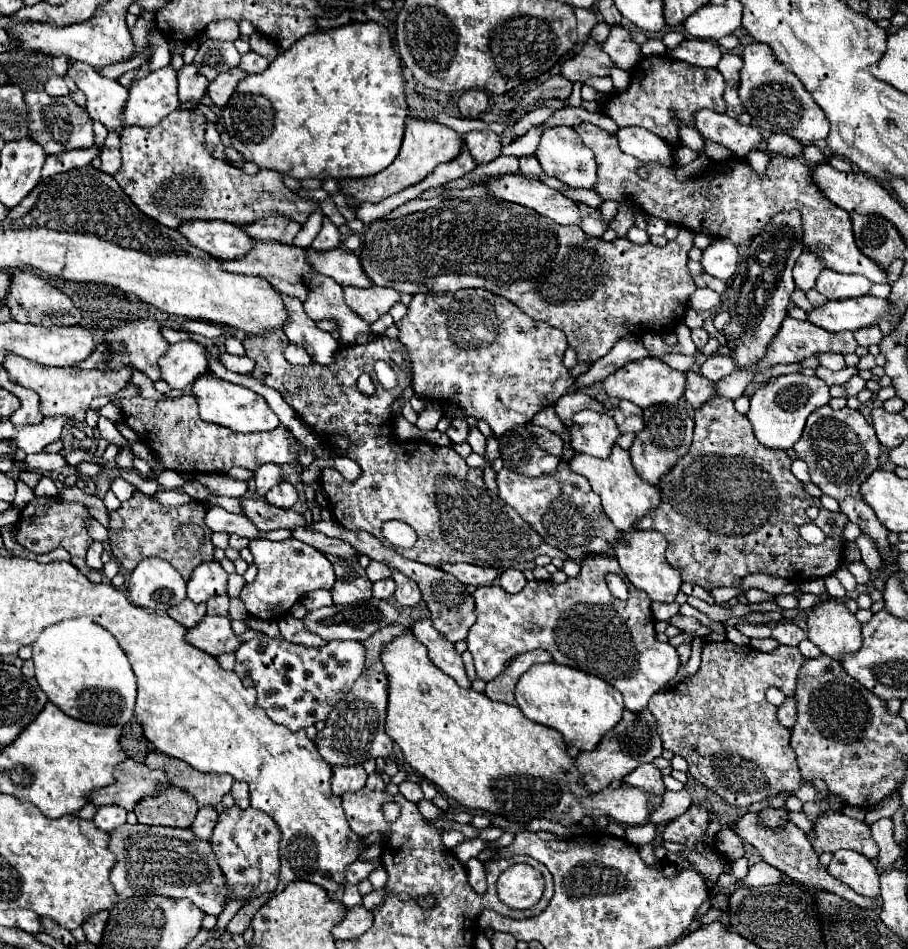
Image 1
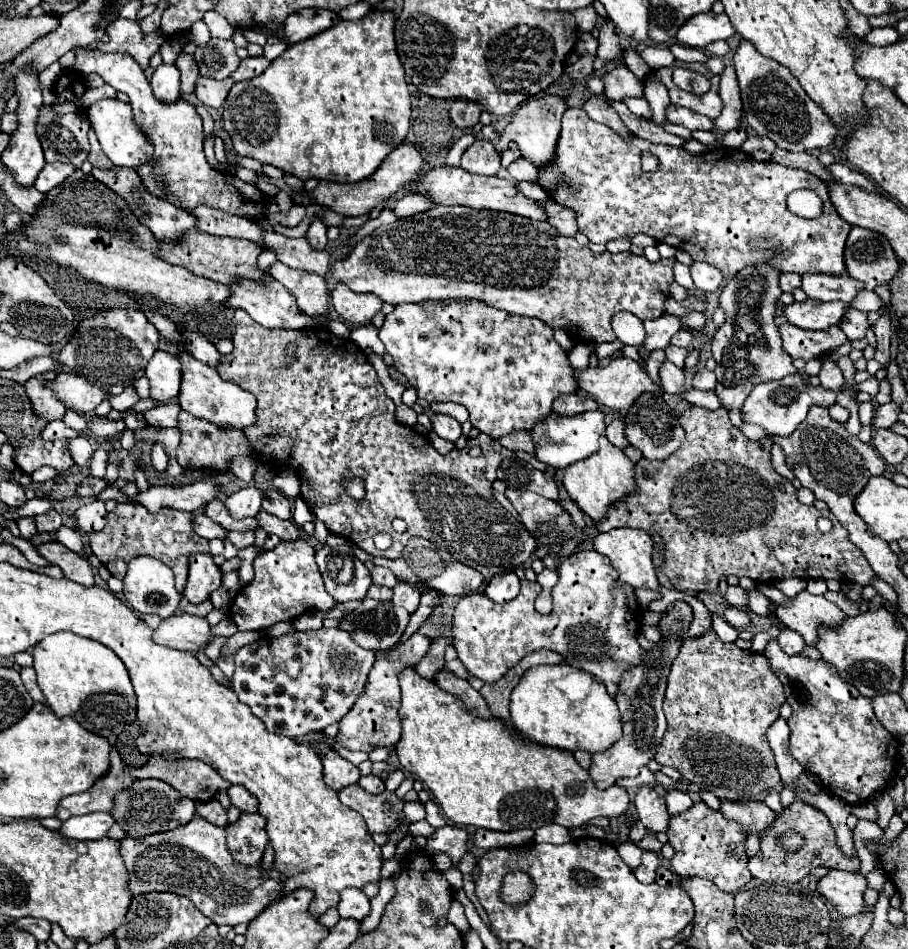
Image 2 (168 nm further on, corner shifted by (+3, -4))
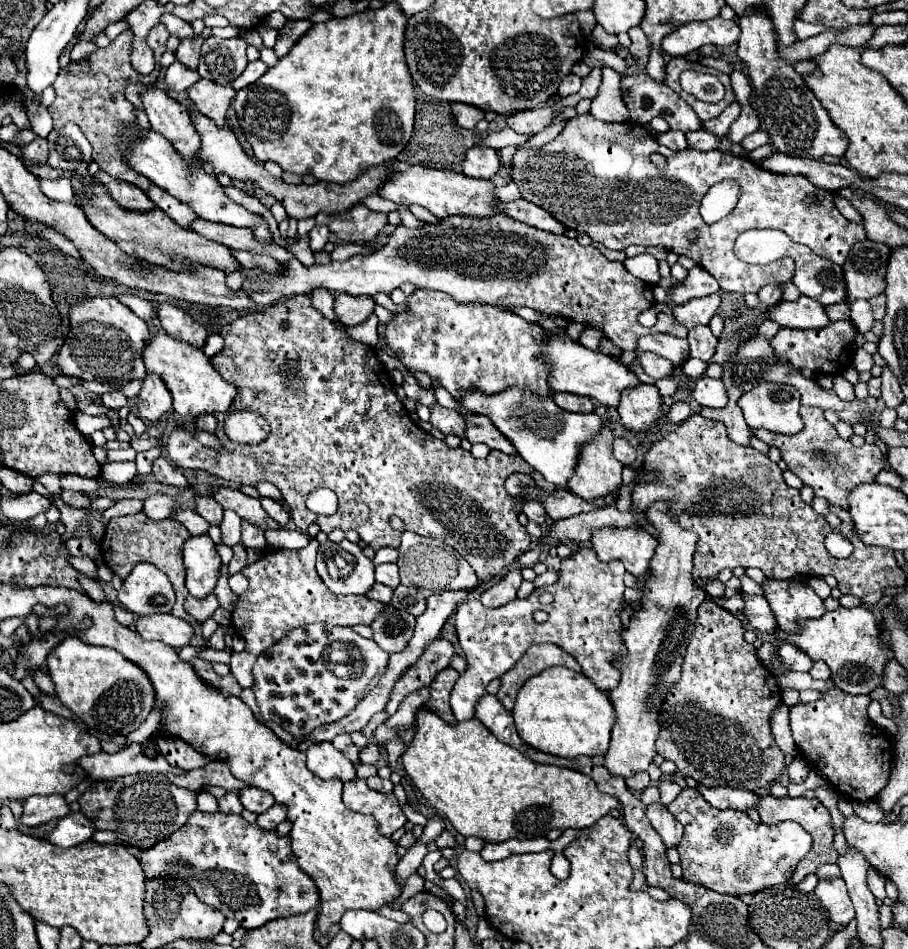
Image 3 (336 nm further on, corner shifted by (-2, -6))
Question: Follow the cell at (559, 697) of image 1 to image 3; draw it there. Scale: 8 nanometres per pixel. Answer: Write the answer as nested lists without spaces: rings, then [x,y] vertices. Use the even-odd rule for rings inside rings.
[[[553,666],[523,684],[515,700],[513,718],[517,734],[525,744],[547,754],[575,758],[607,752],[611,738],[609,732],[617,720],[617,714],[611,708],[609,696],[595,688],[585,674]]]

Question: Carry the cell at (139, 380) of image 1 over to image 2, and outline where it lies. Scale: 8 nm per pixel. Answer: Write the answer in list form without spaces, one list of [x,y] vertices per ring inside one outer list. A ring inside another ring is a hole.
[[[128,386],[124,392],[120,392],[120,394],[116,394],[114,398],[110,398],[110,404],[112,404],[112,408],[116,408],[116,410],[128,410],[128,408],[132,408],[138,400],[140,400],[140,396],[136,394],[136,388],[134,388],[134,386]]]

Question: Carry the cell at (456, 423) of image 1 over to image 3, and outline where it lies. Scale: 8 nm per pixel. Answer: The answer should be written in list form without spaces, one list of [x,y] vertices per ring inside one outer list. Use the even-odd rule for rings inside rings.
[[[433,404],[431,408],[431,426],[441,430],[443,434],[455,434],[459,438],[463,438],[463,432],[465,432],[465,422],[463,422],[463,416],[457,412],[457,410],[451,410],[451,408],[443,408],[441,404]]]

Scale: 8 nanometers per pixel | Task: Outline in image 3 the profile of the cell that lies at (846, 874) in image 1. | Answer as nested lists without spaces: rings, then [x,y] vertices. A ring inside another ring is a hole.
[[[821,878],[819,884],[815,886],[815,894],[827,908],[831,922],[845,926],[855,918],[853,904],[849,900],[843,878]]]

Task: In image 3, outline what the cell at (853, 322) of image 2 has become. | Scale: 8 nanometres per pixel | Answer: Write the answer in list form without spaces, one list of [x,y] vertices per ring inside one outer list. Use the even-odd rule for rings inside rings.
[[[847,302],[843,304],[833,304],[833,306],[825,306],[825,312],[827,316],[835,322],[835,320],[849,320],[849,312],[851,312],[851,306]]]

